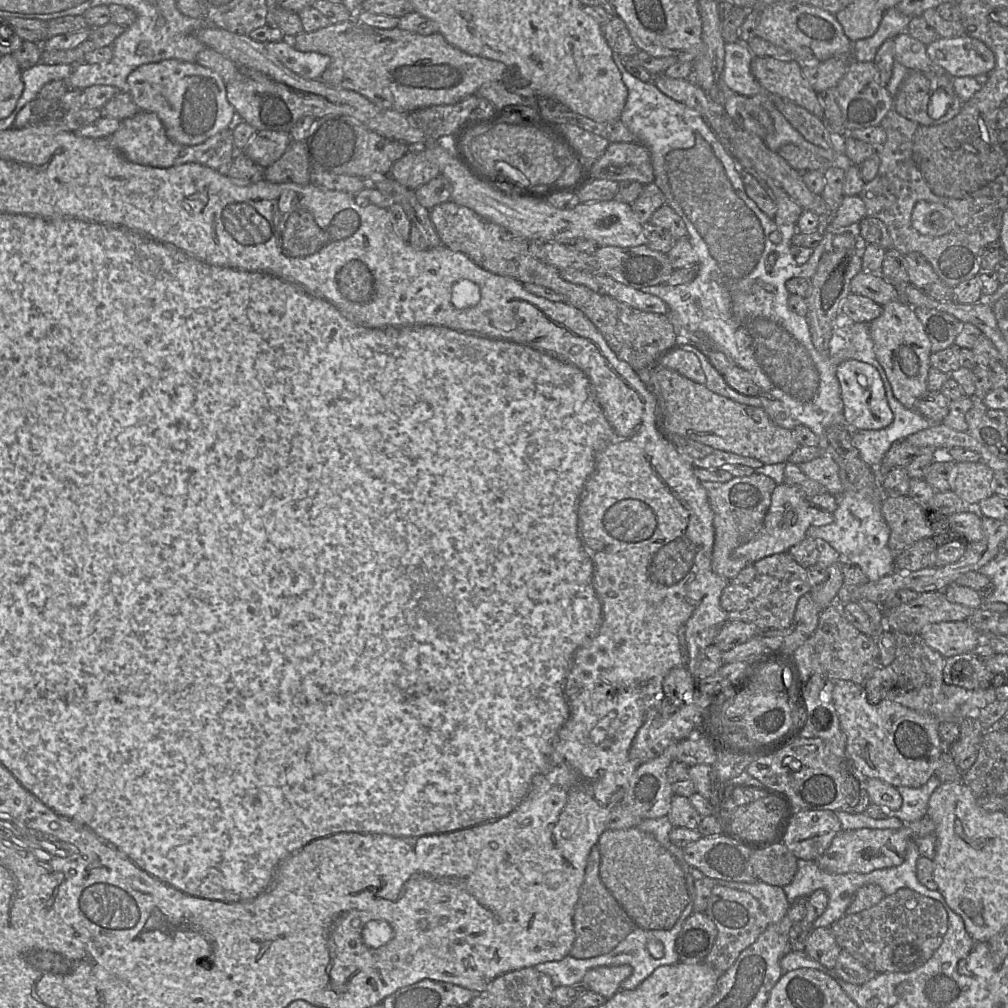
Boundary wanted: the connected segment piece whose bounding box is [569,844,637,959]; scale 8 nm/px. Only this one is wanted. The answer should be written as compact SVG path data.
M595 844L588 856L584 882L574 909L575 941L569 955L577 959L588 959L610 952L637 927L603 884L600 864L600 850Z

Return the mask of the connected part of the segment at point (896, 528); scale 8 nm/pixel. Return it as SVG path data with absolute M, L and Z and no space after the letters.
M908 495L884 496L881 513L890 531L888 547L894 553L932 536L930 523L923 515L924 510L923 505Z

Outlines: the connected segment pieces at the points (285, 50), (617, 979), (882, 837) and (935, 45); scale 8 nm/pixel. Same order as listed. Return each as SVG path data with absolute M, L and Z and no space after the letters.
M288 38L267 43L267 49L286 68L307 79L319 79L330 63L328 55L318 52L301 52Z
M627 964L596 967L586 972L581 984L587 990L610 999L621 989L621 983L629 978L632 972L633 968Z
M907 825L901 829L860 828L855 830L842 830L833 838L828 849L816 859L816 863L820 869L830 874L870 873L874 870L902 864L906 856L909 839L914 838L910 838L910 830Z
M966 34L938 38L926 46L929 58L951 77L988 74L995 66L995 55L982 41Z

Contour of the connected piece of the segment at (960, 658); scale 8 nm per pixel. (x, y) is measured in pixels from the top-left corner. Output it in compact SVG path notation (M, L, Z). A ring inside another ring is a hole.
M972 652L945 658L944 681L969 690L988 688L996 673L987 669L984 661Z

